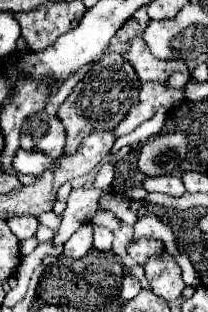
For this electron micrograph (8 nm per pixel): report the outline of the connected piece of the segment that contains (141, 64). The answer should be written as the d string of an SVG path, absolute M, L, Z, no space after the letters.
M136 37L132 41L132 47L128 51L128 61L132 63L132 67L136 69L138 77L140 77L140 83L146 83L146 81L160 81L160 83L166 83L168 81L168 75L172 71L186 71L186 63L184 61L164 61L164 59L156 59L150 51L148 51L148 45L144 43L142 37Z

